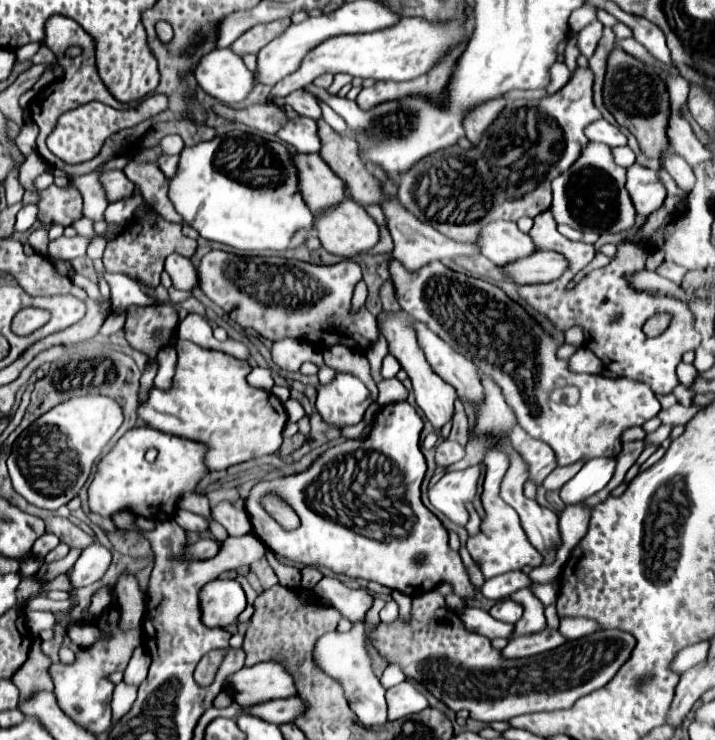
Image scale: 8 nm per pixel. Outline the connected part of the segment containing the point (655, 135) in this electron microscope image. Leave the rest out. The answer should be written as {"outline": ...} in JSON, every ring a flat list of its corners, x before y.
{"outline":[[613,49,607,59,607,75,603,87,605,107,615,115,617,123,629,129,641,147,641,153,649,159,661,159,671,149,667,127,671,119,671,101,665,79,649,65,641,63,623,49]]}

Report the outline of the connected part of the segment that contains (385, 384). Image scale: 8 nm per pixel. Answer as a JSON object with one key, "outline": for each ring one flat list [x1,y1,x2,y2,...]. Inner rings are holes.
{"outline":[[387,379,387,381,381,381,379,385,379,397,377,397,377,403,383,405,383,403,397,403,399,399,407,399,407,389,403,387,403,383,399,379]]}

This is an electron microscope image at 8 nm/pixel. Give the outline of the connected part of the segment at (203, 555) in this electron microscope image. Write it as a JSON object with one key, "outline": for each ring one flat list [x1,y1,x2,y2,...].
{"outline":[[201,539,187,547,187,555,191,555,191,559,209,559,215,557,217,553,219,553,219,543,215,539]]}

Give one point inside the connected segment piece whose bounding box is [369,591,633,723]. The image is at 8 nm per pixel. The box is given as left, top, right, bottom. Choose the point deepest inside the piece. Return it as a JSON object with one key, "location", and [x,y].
{"location":[460,668]}

